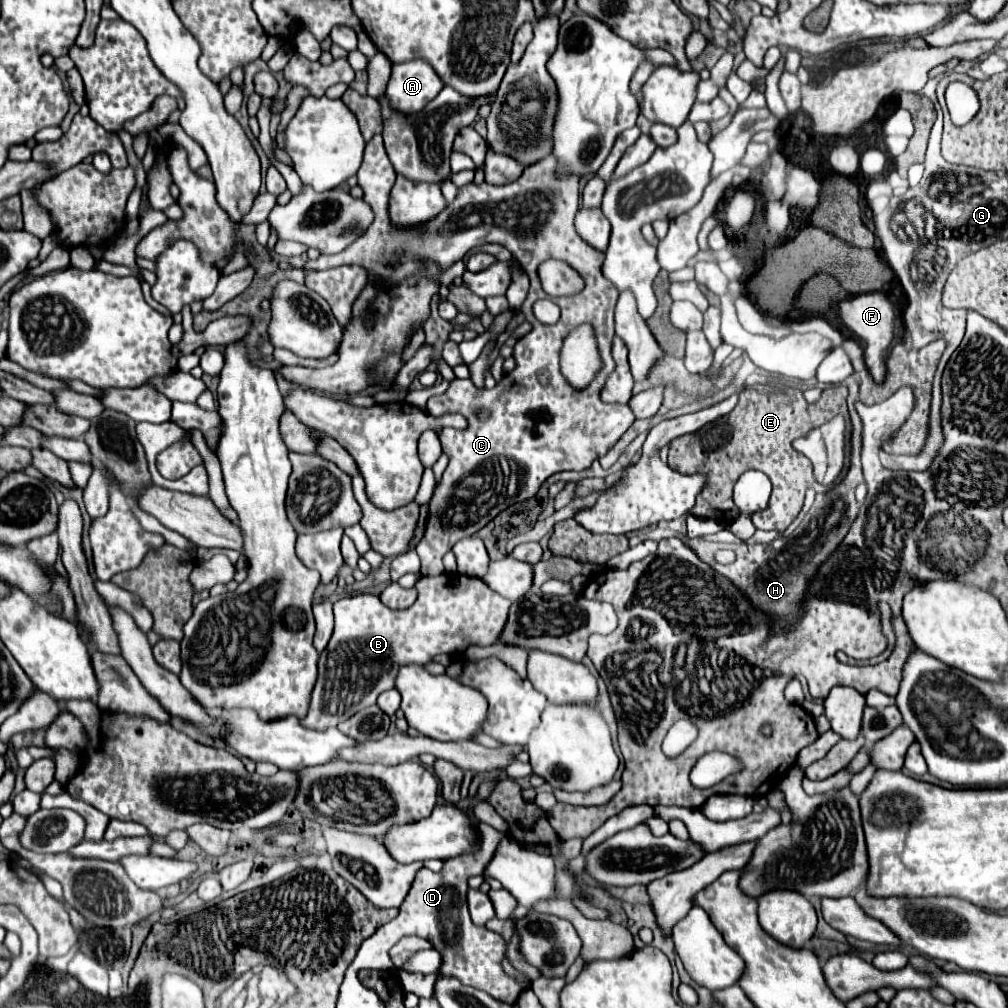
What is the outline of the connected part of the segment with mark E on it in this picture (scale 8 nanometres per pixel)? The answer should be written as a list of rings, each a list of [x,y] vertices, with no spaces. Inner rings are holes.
[[[776,385],[776,387],[780,389],[780,393],[770,393],[770,395],[758,393],[754,389],[740,391],[738,405],[728,415],[712,421],[710,425],[704,425],[698,433],[676,437],[670,443],[668,465],[674,471],[684,475],[694,475],[694,473],[706,475],[706,483],[696,497],[694,509],[690,509],[688,515],[706,517],[722,523],[730,523],[732,519],[736,519],[738,509],[732,501],[732,487],[738,481],[738,477],[748,469],[758,469],[766,473],[772,481],[772,497],[770,497],[768,509],[756,513],[752,519],[754,527],[762,531],[772,531],[772,529],[784,531],[802,509],[806,489],[808,487],[814,487],[816,491],[824,489],[818,483],[824,485],[826,447],[820,435],[820,429],[814,429],[814,427],[824,425],[826,421],[830,421],[840,413],[848,415],[846,411],[848,389],[844,385],[828,387],[822,391],[820,401],[810,405],[802,397],[800,389],[792,389],[784,385]],[[812,465],[814,465],[814,475],[812,475]],[[718,511],[724,511],[724,513],[718,513]]]

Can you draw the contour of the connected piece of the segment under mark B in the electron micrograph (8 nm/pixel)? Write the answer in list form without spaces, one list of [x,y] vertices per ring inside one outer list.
[[[460,573],[422,577],[416,583],[416,589],[418,599],[408,609],[390,609],[372,593],[344,597],[334,603],[336,613],[334,635],[320,655],[318,681],[314,685],[308,715],[302,719],[302,725],[306,725],[308,729],[328,729],[330,725],[336,727],[340,721],[346,721],[354,713],[374,705],[376,697],[382,691],[394,687],[396,673],[402,665],[408,663],[426,665],[428,661],[432,661],[434,655],[440,653],[458,655],[462,653],[462,649],[470,645],[492,645],[498,639],[498,633],[502,633],[502,625],[506,625],[506,617],[512,605],[512,601],[506,601],[506,597],[494,593],[482,579],[466,577]]]

